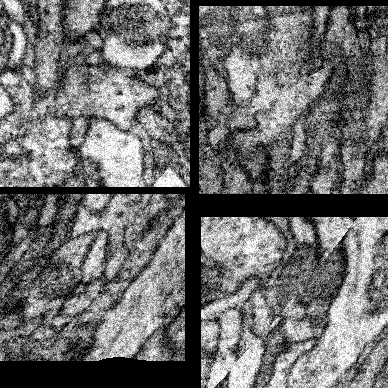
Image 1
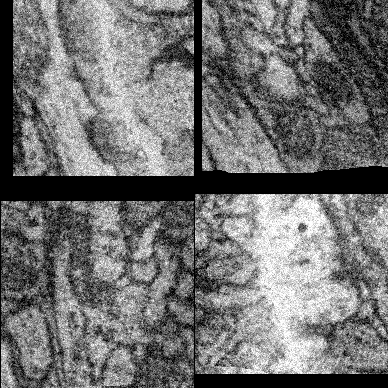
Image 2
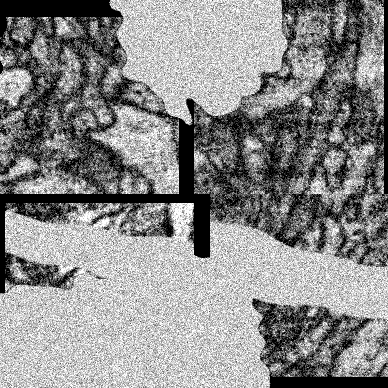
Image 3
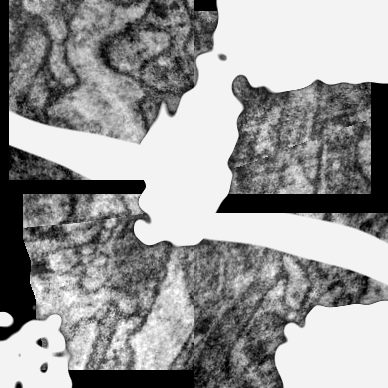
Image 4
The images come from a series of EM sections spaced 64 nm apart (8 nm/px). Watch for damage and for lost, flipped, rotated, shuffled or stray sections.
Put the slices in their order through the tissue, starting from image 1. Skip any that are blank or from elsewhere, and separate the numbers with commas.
1, 3, 4, 2

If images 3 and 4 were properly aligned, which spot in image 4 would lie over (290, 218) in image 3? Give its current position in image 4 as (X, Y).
(260, 273)

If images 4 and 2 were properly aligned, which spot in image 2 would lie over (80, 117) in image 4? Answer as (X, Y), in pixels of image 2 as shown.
(314, 323)

